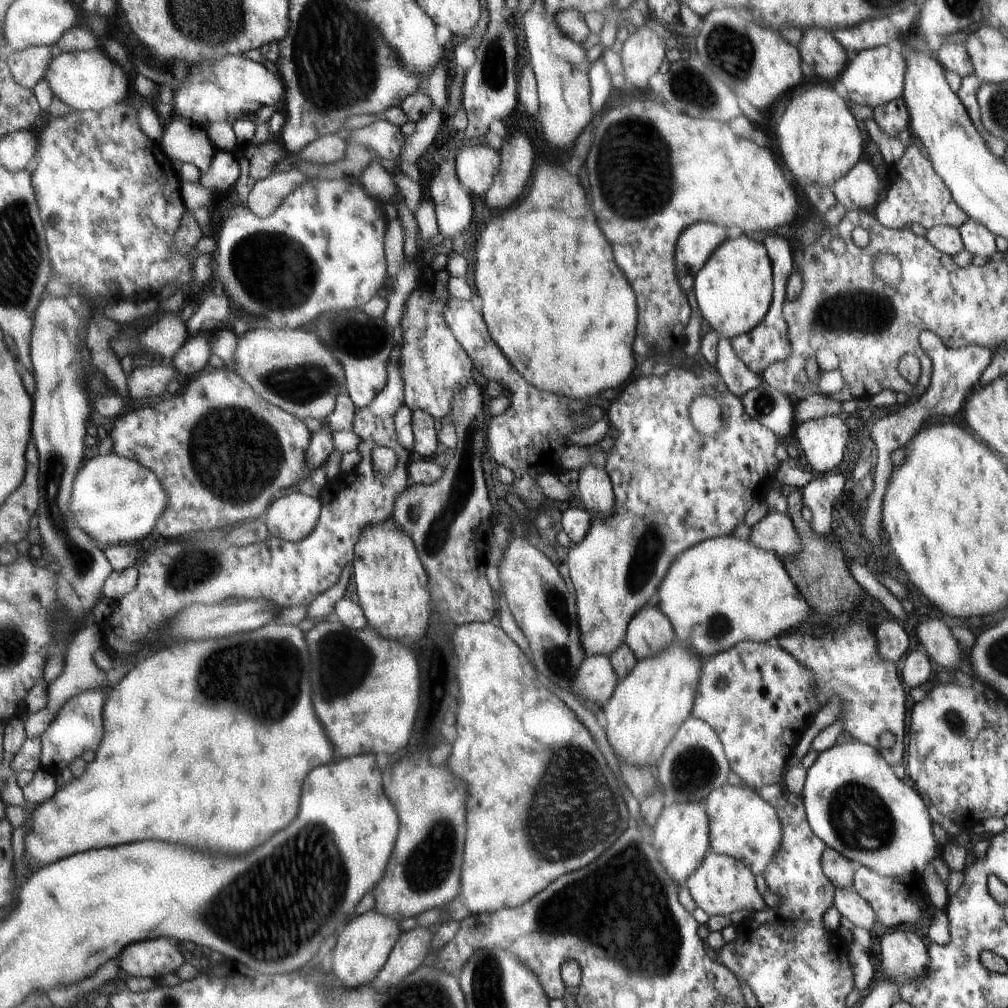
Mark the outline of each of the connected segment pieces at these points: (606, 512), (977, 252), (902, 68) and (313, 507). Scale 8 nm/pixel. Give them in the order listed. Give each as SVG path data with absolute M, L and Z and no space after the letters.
M586 464L579 470L577 494L584 502L584 509L592 516L612 516L616 494L613 493L612 478L605 466Z
M968 220L958 228L964 247L973 257L984 256L993 259L997 257L997 247L994 237L982 224Z
M885 46L862 50L857 56L848 60L847 66L842 70L838 82L850 96L852 102L862 106L878 106L889 104L897 100L905 92L906 60L896 50Z
M292 492L291 494L282 495L281 498L273 500L273 504L264 514L264 522L271 537L277 537L282 541L298 543L310 536L314 528L320 522L322 502L319 498L312 498L306 494Z

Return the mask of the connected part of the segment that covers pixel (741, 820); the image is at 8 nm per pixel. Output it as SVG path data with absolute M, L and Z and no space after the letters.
M729 781L722 784L721 788L716 788L705 802L704 808L710 814L710 850L740 860L748 866L754 876L764 876L766 868L776 860L776 856L782 848L782 820L777 809L747 785L734 785Z

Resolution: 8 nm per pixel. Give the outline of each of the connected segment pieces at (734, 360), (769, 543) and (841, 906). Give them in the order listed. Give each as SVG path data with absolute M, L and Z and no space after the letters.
M721 337L718 340L715 368L732 395L741 398L746 392L755 390L760 385L759 376L738 358L730 342L730 339Z
M770 511L768 516L752 526L750 542L758 548L774 552L785 564L786 560L792 560L796 552L800 552L801 540L791 519L779 511Z
M838 888L834 896L834 907L841 916L852 922L854 927L862 927L868 932L877 922L877 916L873 908L870 908L869 902L858 896L852 889Z

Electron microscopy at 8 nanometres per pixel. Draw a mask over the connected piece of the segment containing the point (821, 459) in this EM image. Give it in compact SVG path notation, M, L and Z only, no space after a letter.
M831 415L798 424L793 442L814 474L830 473L844 458L848 436L848 426L838 415Z

